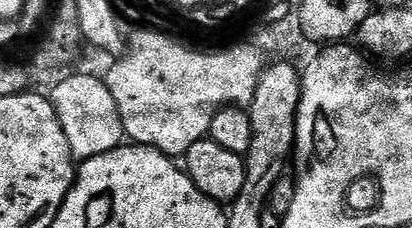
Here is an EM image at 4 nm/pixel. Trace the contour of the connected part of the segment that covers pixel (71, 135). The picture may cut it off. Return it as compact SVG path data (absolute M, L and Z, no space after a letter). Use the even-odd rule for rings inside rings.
M86 73L65 77L54 90L49 90L48 96L60 127L64 127L64 139L68 139L75 162L81 163L117 149L124 141L122 120L120 111L116 111L116 99L112 99L112 91L108 91L105 80L101 76L89 77Z

